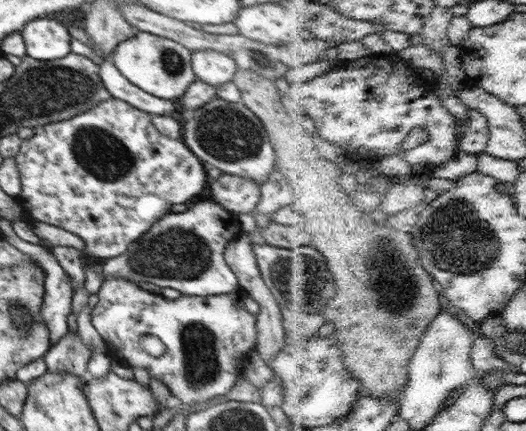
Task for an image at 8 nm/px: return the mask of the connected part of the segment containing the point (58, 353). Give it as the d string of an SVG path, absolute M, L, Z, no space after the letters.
M68 331L57 344L52 345L44 356L49 372L67 372L81 377L88 376L88 363L92 351L77 332Z

